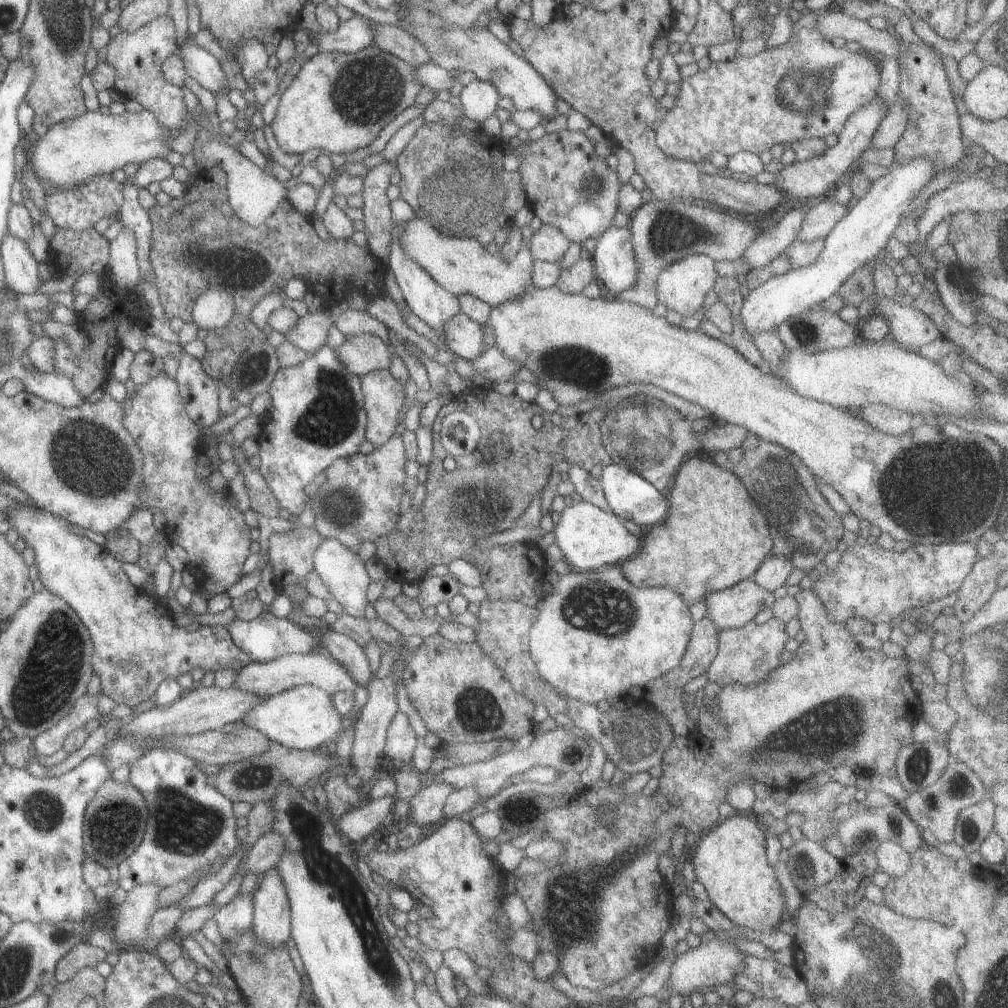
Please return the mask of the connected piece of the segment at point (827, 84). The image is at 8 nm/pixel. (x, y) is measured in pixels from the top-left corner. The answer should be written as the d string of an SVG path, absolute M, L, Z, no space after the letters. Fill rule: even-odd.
M815 11L803 12L792 23L787 42L777 48L764 48L751 56L735 54L731 60L710 62L704 70L680 78L674 104L654 130L655 146L665 156L700 163L707 160L711 152L720 152L726 157L739 151L759 155L775 144L788 146L795 140L839 134L845 120L875 98L879 69L870 54L850 52L845 46L833 47L815 28L815 18Z

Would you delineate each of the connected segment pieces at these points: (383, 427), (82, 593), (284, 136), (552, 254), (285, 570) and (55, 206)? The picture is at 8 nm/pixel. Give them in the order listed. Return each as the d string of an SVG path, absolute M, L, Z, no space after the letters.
M387 369L372 370L360 376L360 389L366 416L364 439L373 448L379 448L395 433L404 384L395 380Z
M18 501L11 510L5 510L3 514L7 516L5 520L9 528L15 529L25 546L33 550L38 579L44 589L61 598L87 629L92 644L89 657L92 673L99 678L100 694L110 698L112 703L133 708L144 700L150 700L157 686L167 678L175 678L197 667L205 671L237 671L251 661L247 654L231 642L224 626L199 625L192 632L187 632L185 627L175 626L172 620L173 611L162 600L147 596L140 586L131 585L122 569L122 563L85 535L71 532L71 526L63 518L39 510L32 503L24 505Z
M366 46L354 53L318 52L300 64L290 84L277 94L267 112L267 126L281 152L303 154L319 148L329 154L347 154L367 146L397 114L415 104L422 85L413 78L415 66L387 54L374 46Z
M543 223L540 229L533 231L527 248L532 260L543 260L547 262L558 262L569 247L569 241L560 230L554 226Z
M297 523L293 530L281 534L272 534L266 553L273 570L273 584L276 594L282 594L282 588L297 584L303 588L303 580L313 570L313 551L321 537L313 527Z
M110 175L94 176L71 188L47 188L45 195L45 214L51 218L57 228L84 231L95 225L101 218L116 217L123 202L122 183L114 181Z

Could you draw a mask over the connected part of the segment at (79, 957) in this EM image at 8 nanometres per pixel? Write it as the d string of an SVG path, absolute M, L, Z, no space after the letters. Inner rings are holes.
M85 940L81 941L55 964L54 982L69 980L81 968L94 967L97 962L103 962L106 955L103 949L89 945Z

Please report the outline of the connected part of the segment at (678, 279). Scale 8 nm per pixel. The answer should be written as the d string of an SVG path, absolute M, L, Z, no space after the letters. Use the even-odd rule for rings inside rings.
M700 254L684 256L672 262L669 266L665 266L659 272L655 284L657 302L663 304L667 311L676 312L677 314L681 314L681 316L691 316L699 308L702 308L703 298L705 298L705 294L709 290L712 290L715 277L714 260Z

